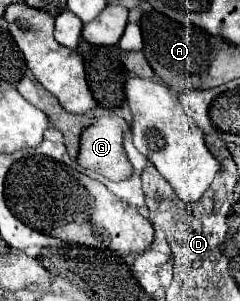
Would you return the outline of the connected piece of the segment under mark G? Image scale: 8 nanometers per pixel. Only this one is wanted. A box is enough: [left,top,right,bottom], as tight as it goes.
[77,116,133,180]

